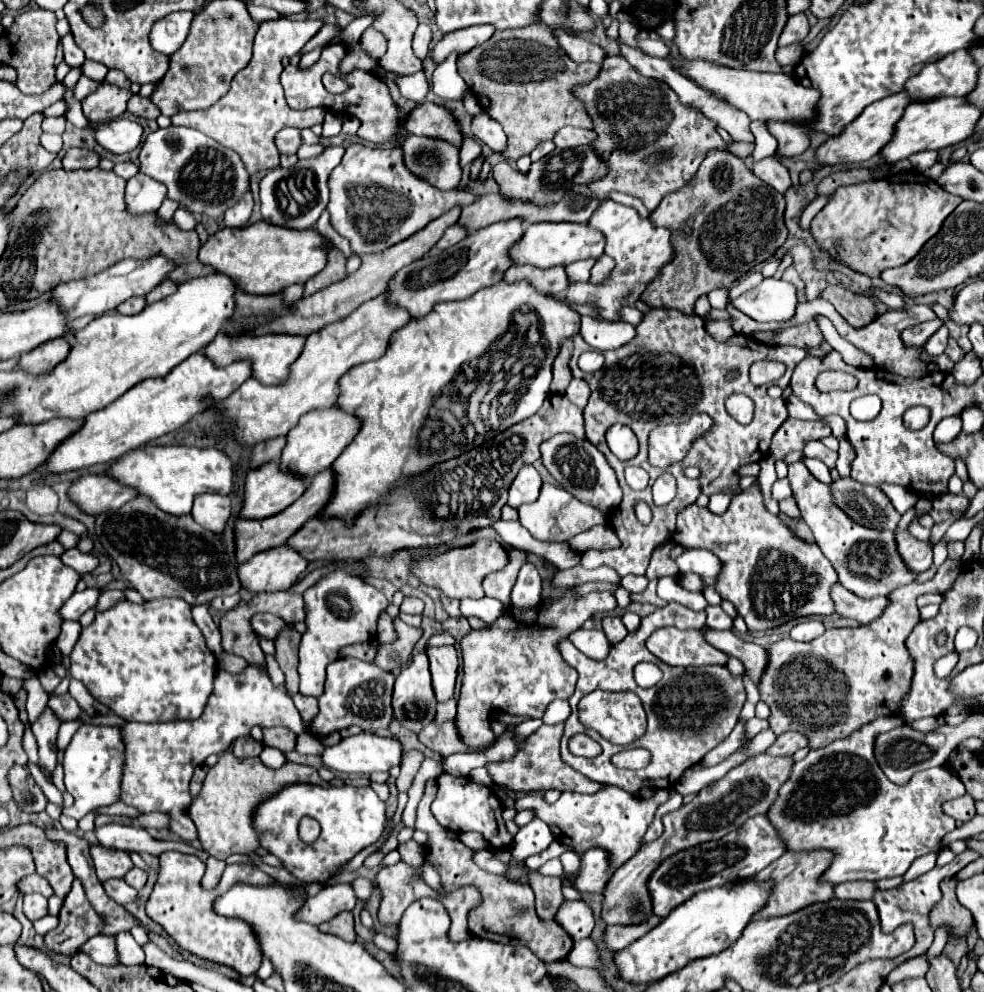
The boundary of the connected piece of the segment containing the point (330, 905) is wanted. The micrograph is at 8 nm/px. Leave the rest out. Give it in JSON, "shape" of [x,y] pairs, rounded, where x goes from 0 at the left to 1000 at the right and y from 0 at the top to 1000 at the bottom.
{"shape":[[[355,891],[330,893],[324,901],[310,907],[310,911],[300,921],[300,927],[324,933],[349,917],[359,917],[361,907],[363,903]]]}

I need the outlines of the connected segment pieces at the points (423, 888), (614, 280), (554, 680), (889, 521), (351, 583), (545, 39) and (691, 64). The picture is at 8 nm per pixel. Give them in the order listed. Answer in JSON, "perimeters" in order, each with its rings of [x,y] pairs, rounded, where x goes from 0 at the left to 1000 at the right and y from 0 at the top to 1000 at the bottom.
{"perimeters":[[[[410,867],[399,873],[387,875],[383,879],[381,893],[387,899],[383,919],[387,933],[403,933],[408,929],[410,917],[414,917],[414,913],[428,903],[446,905],[446,901],[432,891],[430,875],[420,875]]],[[[619,200],[609,206],[609,210],[599,220],[597,228],[609,232],[615,238],[615,256],[625,260],[627,268],[623,270],[621,278],[607,288],[599,286],[599,284],[580,286],[574,294],[574,300],[578,304],[586,304],[586,306],[605,304],[613,323],[627,323],[625,315],[631,308],[643,308],[649,302],[649,296],[660,286],[660,282],[664,282],[664,278],[668,278],[672,266],[676,266],[684,260],[684,250],[682,250],[682,242],[680,242],[682,236],[678,230],[668,230],[658,220],[653,222],[643,210],[627,206]]],[[[521,552],[515,554],[515,571],[507,577],[499,577],[491,585],[493,601],[499,601],[511,609],[511,619],[489,635],[479,635],[466,647],[471,663],[468,698],[464,710],[462,732],[473,752],[487,754],[499,750],[501,738],[497,738],[497,720],[515,718],[521,722],[550,724],[556,710],[564,704],[576,706],[586,690],[586,675],[582,675],[566,655],[572,639],[588,635],[590,629],[610,617],[620,617],[627,612],[621,597],[599,597],[588,601],[586,593],[564,593],[560,585],[552,585],[550,607],[540,613],[525,613],[519,607],[519,595],[525,587],[527,573],[534,569],[536,556]]],[[[853,480],[842,488],[842,494],[849,508],[875,530],[887,534],[910,534],[914,528],[914,516],[891,490]]],[[[342,575],[326,583],[320,591],[310,595],[310,629],[312,637],[304,649],[304,700],[324,704],[330,690],[330,673],[342,663],[345,653],[361,647],[373,647],[381,643],[383,623],[389,613],[395,611],[389,597],[373,589],[366,581],[357,581],[351,575]]],[[[540,24],[534,28],[523,30],[505,30],[493,44],[483,46],[479,52],[473,52],[464,58],[466,77],[475,83],[477,91],[487,99],[491,111],[505,121],[513,135],[515,135],[515,149],[511,153],[513,159],[525,161],[532,155],[538,155],[542,147],[550,141],[560,141],[562,133],[572,127],[586,127],[586,129],[601,129],[601,121],[595,113],[595,107],[580,95],[584,85],[595,85],[609,73],[609,65],[592,63],[586,65],[574,52],[570,52],[566,40],[562,40],[562,32],[556,24]]],[[[678,58],[686,71],[694,77],[710,85],[712,89],[725,93],[727,97],[739,101],[741,105],[755,111],[761,121],[824,121],[828,117],[828,103],[832,101],[832,93],[826,89],[818,89],[810,85],[800,75],[775,75],[775,73],[759,73],[739,69],[721,60],[688,60]]]]}

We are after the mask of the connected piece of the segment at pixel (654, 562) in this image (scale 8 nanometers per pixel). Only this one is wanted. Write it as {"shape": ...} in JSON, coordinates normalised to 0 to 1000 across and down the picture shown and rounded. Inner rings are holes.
{"shape":[[[680,544],[664,556],[655,579],[660,586],[674,581],[688,581],[690,579],[688,567],[682,563],[682,552],[684,552],[684,546]]]}

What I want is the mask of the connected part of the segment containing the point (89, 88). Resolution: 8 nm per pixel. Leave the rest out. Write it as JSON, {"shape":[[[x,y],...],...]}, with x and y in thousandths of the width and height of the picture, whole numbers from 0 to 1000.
{"shape":[[[82,77],[80,83],[78,83],[78,87],[74,89],[74,97],[76,97],[76,101],[82,103],[86,97],[90,97],[90,95],[95,93],[95,89],[99,89],[99,85],[101,85],[101,83],[97,83],[97,81],[88,79],[88,77]]]}

